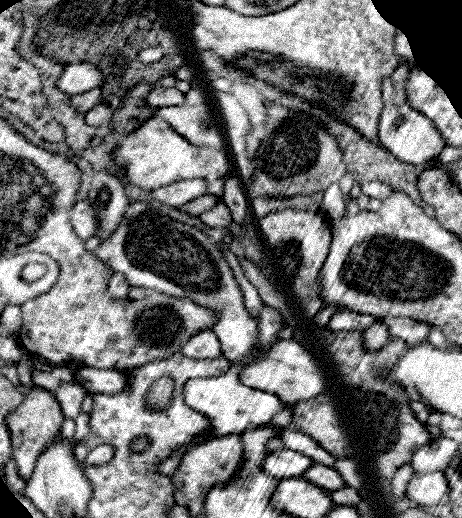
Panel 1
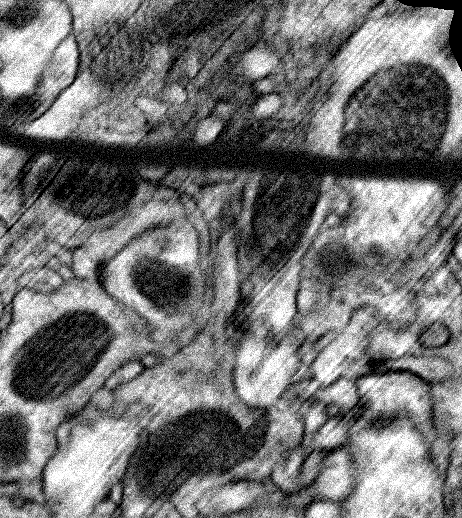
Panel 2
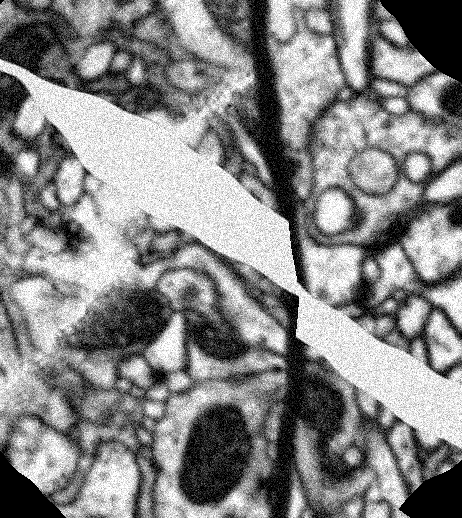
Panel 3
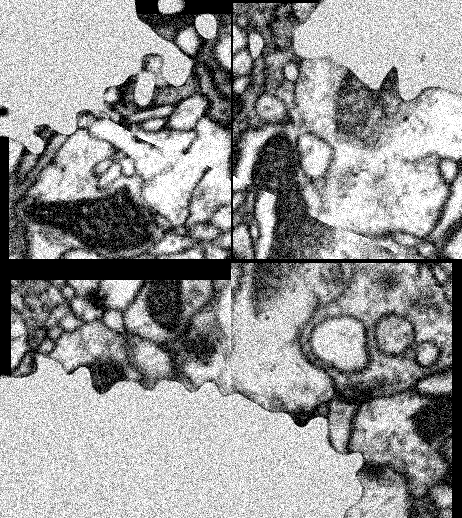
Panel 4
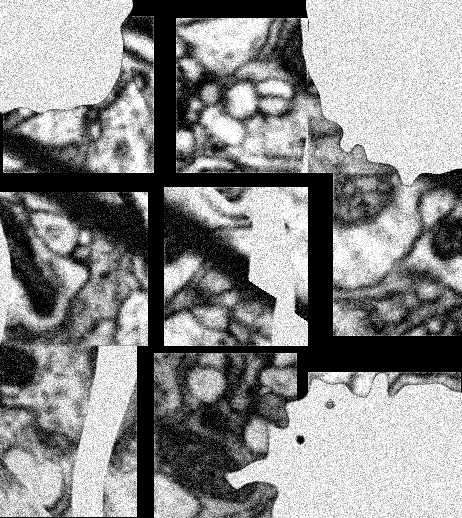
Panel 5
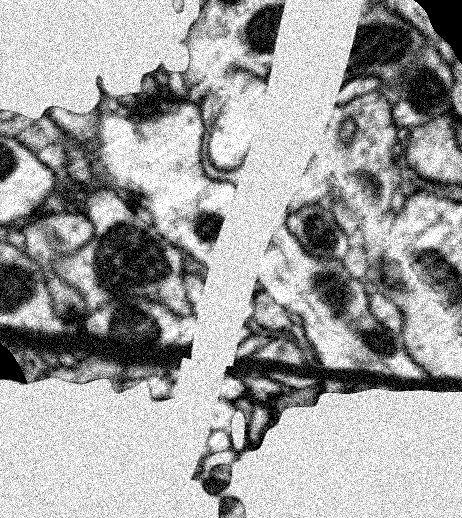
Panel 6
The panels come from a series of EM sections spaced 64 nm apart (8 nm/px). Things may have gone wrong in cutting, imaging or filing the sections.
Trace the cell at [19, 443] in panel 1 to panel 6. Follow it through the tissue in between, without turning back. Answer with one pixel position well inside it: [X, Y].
[432, 147]

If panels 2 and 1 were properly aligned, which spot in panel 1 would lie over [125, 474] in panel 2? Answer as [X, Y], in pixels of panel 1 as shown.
[401, 403]

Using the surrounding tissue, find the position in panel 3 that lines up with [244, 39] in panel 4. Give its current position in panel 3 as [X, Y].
[103, 56]

